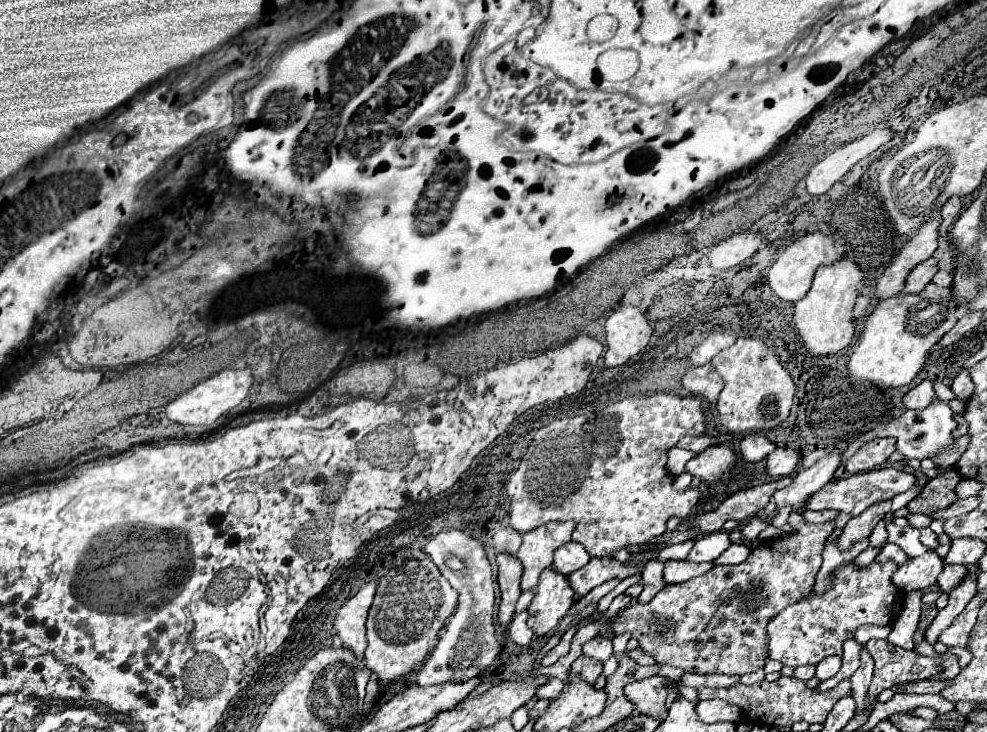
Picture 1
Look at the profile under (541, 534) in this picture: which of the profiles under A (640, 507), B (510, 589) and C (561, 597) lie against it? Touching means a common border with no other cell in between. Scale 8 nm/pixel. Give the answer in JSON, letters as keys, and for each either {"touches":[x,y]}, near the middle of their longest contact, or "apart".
{"A":{"touches":[556,521]},"B":{"touches":[522,571]},"C":{"touches":[540,575]}}

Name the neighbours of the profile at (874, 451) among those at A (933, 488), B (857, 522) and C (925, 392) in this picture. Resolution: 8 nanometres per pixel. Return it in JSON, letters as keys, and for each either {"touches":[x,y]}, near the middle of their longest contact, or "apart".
{"A":"apart","B":"apart","C":"apart"}

